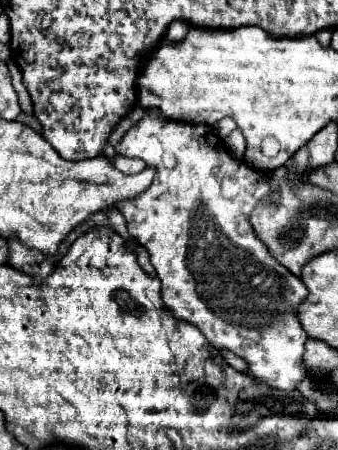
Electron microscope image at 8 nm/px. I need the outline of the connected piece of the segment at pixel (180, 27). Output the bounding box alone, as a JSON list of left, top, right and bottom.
[164,21,190,43]

